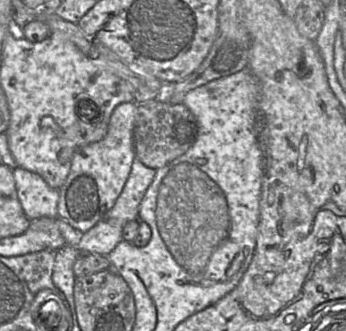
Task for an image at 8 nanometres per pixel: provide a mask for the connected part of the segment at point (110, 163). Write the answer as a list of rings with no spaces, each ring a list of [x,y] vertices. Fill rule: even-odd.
[[[130,101],[118,105],[112,112],[107,134],[98,142],[76,151],[69,175],[59,189],[57,218],[85,233],[95,226],[115,204],[129,177],[136,159],[133,146],[133,128],[138,104]]]

